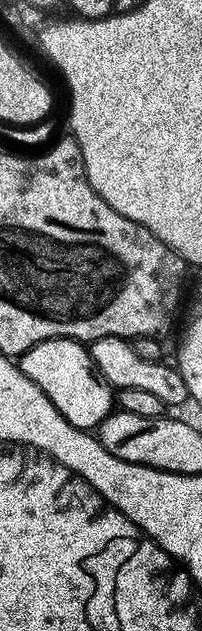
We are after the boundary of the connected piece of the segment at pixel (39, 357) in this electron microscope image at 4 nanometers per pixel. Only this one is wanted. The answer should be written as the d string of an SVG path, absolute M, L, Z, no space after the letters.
M47 340L38 342L24 355L19 357L20 369L50 398L50 402L76 428L85 430L99 429L101 422L114 410L114 389L111 384L101 380L95 364L92 363L92 353L78 340Z

